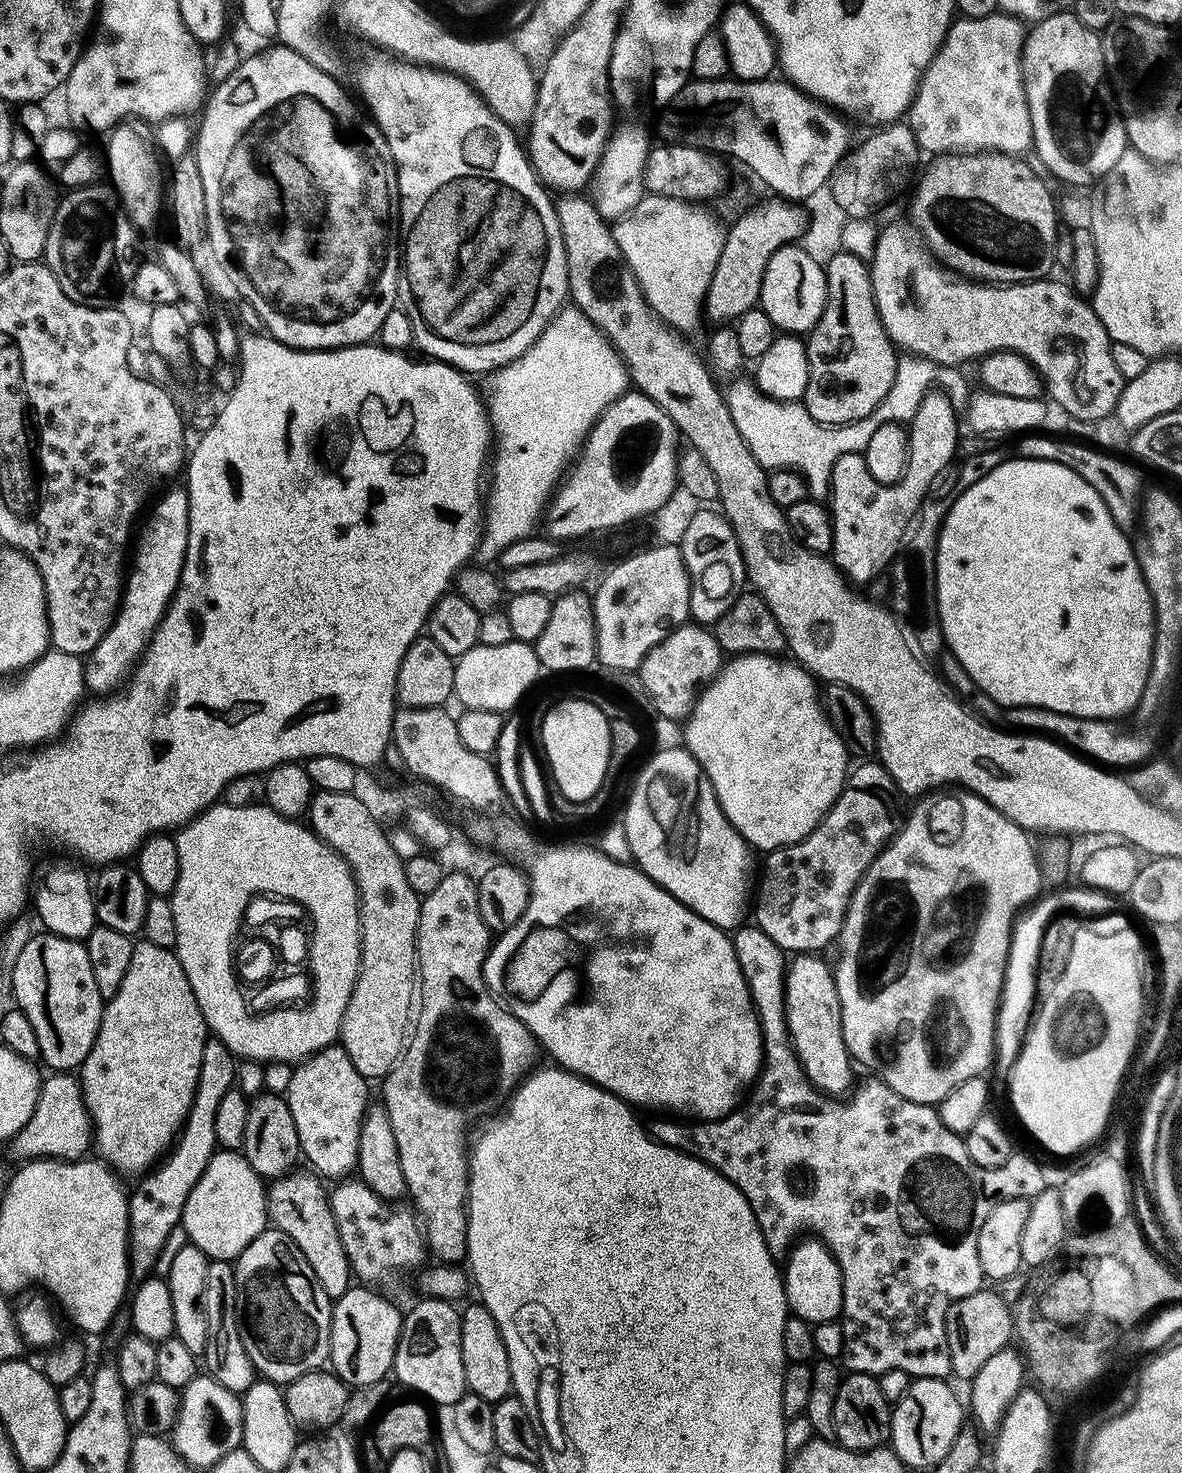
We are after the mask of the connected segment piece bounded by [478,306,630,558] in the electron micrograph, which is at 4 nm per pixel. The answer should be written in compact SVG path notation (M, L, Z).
M564 306L539 329L531 346L519 358L501 363L485 380L488 381L484 388L482 384L482 399L494 437L494 455L490 460L492 489L486 492L484 526L478 552L481 557L496 558L512 542L533 535L536 519L541 519L562 473L580 452L592 424L611 403L629 391L630 377L624 359L592 324L592 320L586 318L579 308Z

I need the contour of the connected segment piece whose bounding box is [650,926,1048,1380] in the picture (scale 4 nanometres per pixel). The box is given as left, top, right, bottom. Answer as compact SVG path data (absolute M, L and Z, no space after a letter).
M741 926L735 929L731 942L736 951L738 966L742 970L744 981L748 984L748 993L752 996L752 1006L756 1010L756 1017L760 1019L760 1030L764 1034L764 1063L760 1069L760 1075L747 1099L737 1107L736 1111L731 1112L724 1119L693 1123L691 1132L690 1129L675 1124L672 1121L675 1119L660 1118L664 1120L658 1121L653 1128L650 1128L652 1139L659 1140L668 1148L690 1149L691 1155L703 1160L714 1170L722 1173L734 1186L738 1186L738 1190L746 1197L752 1212L760 1221L760 1229L764 1231L764 1241L774 1258L787 1257L794 1241L805 1234L820 1240L828 1247L832 1252L832 1257L838 1262L844 1283L844 1311L842 1313L844 1354L842 1364L848 1372L870 1372L878 1378L886 1370L906 1370L906 1374L910 1378L942 1380L951 1377L952 1363L950 1362L950 1346L946 1338L946 1314L950 1310L950 1306L954 1302L958 1302L958 1298L966 1298L985 1287L986 1277L978 1256L978 1236L979 1231L982 1230L982 1224L986 1222L987 1216L999 1202L1006 1199L1031 1200L1048 1186L1048 1180L1046 1180L1041 1168L1030 1157L1020 1154L1020 1152L1014 1152L1002 1166L990 1168L978 1166L972 1161L966 1150L964 1136L949 1130L942 1122L939 1111L933 1105L910 1102L898 1095L879 1078L864 1080L861 1084L859 1081L851 1089L850 1095L845 1100L833 1098L813 1086L808 1081L808 1077L804 1075L803 1068L800 1067L800 1060L796 1056L796 1051L792 1049L788 1038L788 1024L784 1020L785 953L780 951L780 947L762 929L755 926Z

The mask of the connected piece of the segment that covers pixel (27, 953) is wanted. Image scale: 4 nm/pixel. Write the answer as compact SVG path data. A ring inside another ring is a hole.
M51 934L41 935L29 935L26 946L22 946L15 964L11 965L12 992L16 995L14 1004L24 1011L26 1018L30 1018L30 1026L34 1026L39 1059L45 1060L53 1073L71 1073L79 1069L80 1063L94 1046L106 1002L98 994L94 970L90 970L90 954L86 954L83 943Z

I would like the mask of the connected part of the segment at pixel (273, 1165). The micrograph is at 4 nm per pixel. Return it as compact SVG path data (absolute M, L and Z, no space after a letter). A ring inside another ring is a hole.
M265 1090L259 1096L253 1096L248 1102L248 1113L246 1114L246 1134L244 1135L244 1146L242 1155L246 1162L265 1181L273 1182L291 1173L297 1166L296 1159L301 1159L300 1139L298 1138L298 1126L294 1126L294 1114L290 1114L290 1106L283 1095L280 1096L271 1090Z

